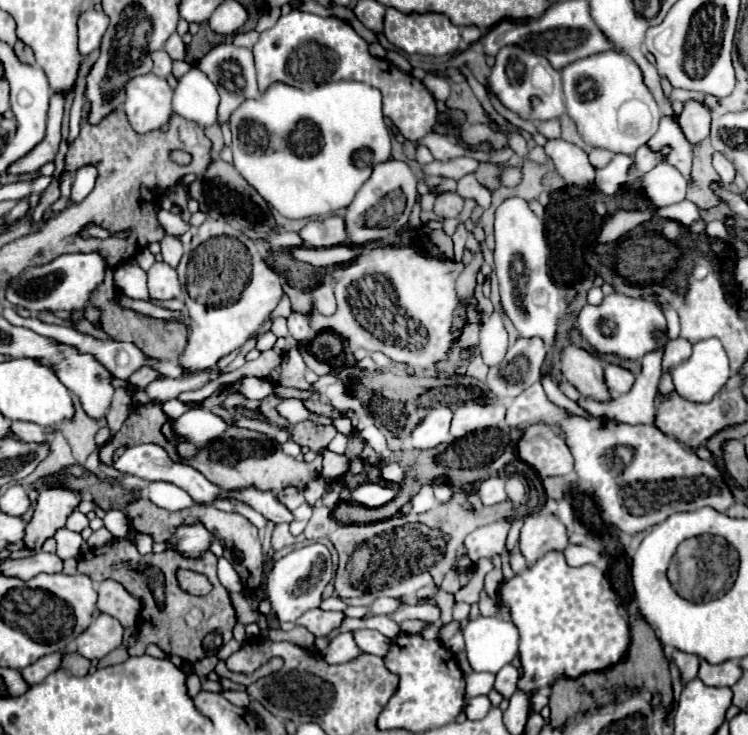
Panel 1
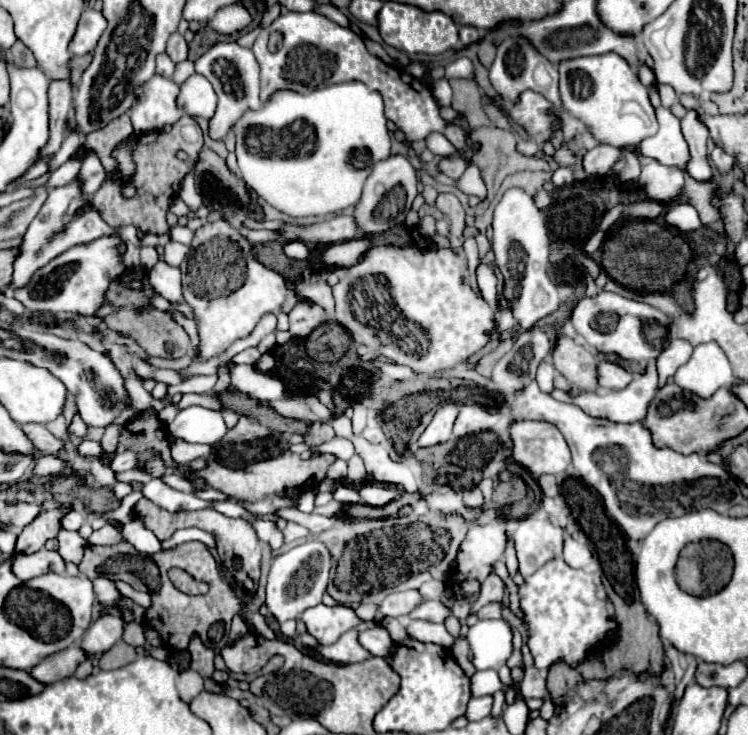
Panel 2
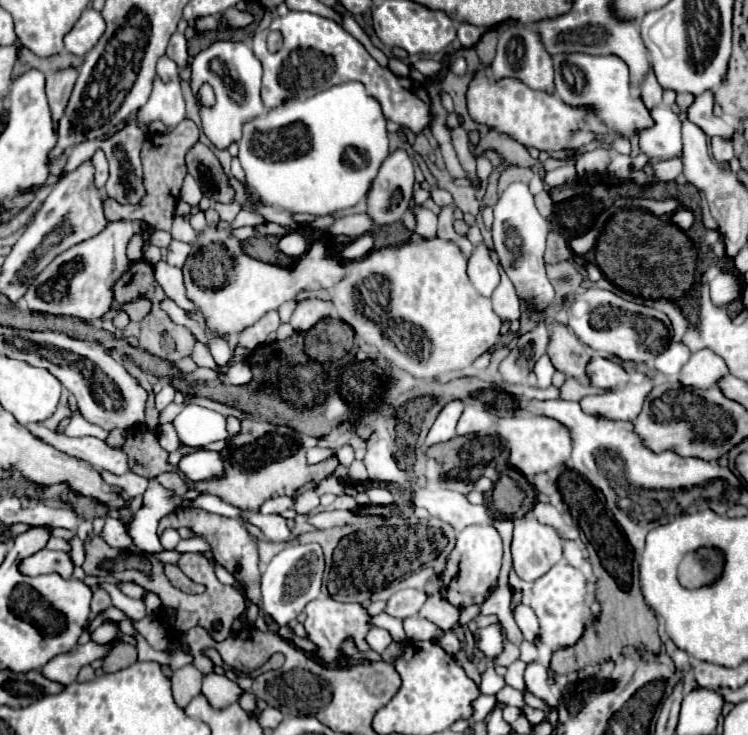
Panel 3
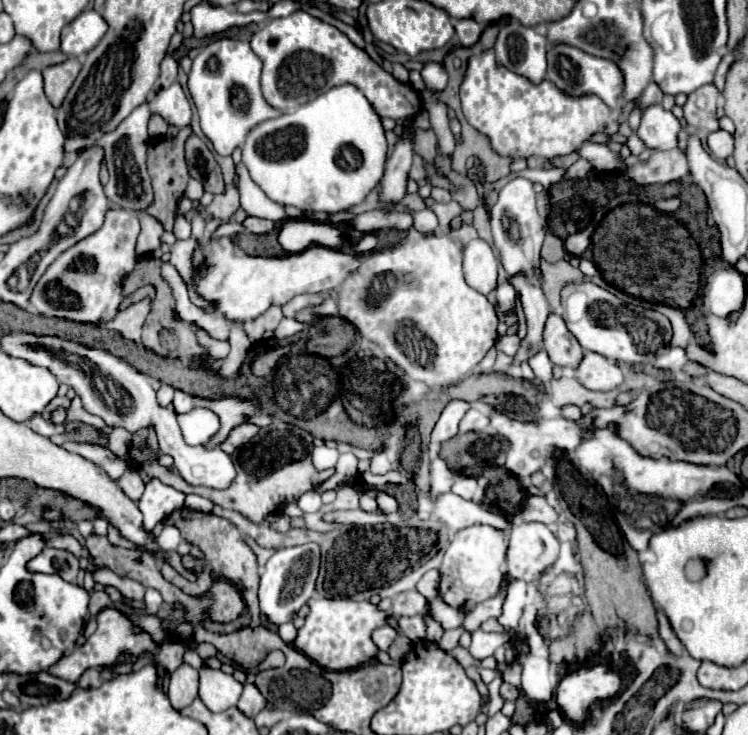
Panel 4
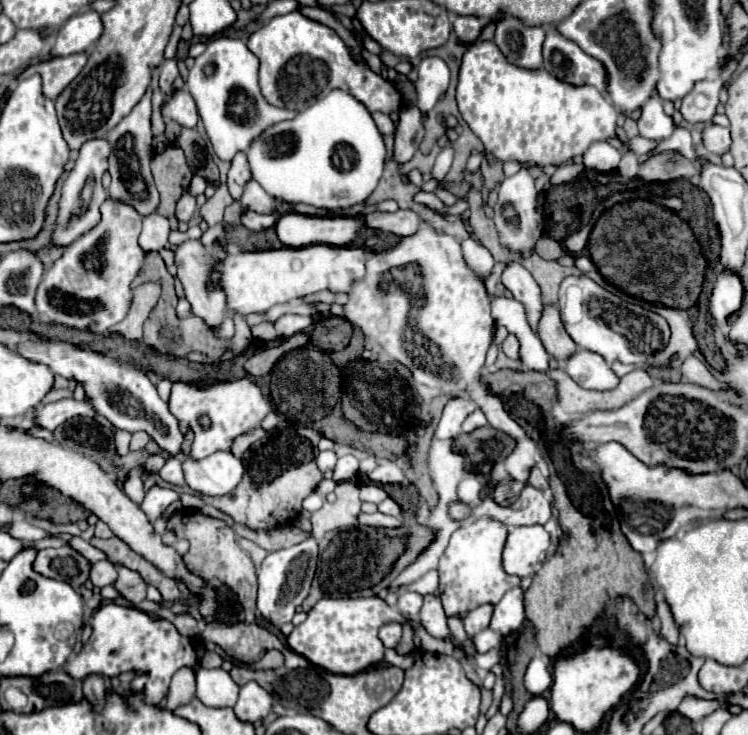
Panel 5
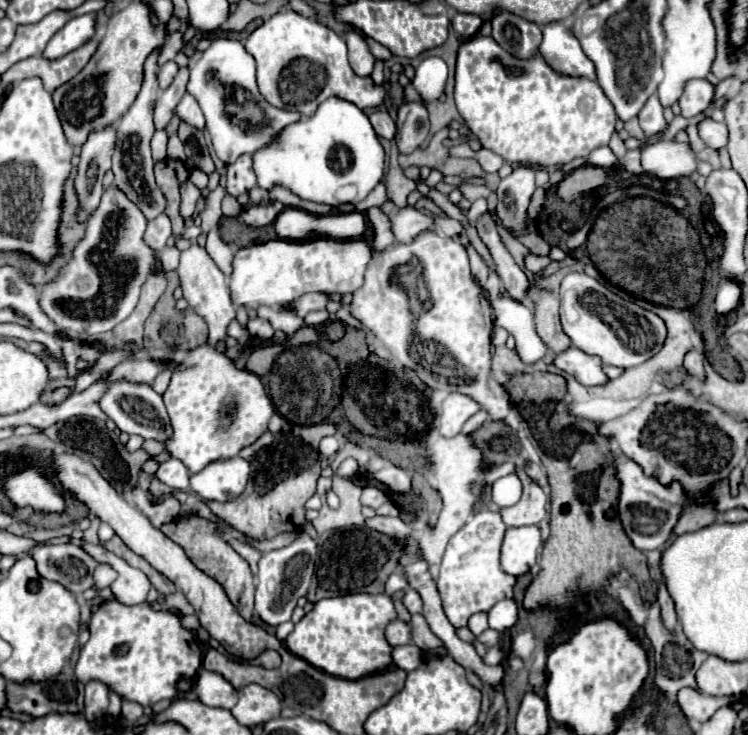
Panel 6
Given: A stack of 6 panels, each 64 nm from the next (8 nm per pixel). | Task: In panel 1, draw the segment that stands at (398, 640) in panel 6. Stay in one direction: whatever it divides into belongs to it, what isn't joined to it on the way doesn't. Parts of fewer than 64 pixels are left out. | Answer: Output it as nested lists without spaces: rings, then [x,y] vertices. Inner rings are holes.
[[[354,630],[352,636],[362,652],[376,654],[376,656],[384,656],[388,652],[390,640],[382,636],[378,630]]]

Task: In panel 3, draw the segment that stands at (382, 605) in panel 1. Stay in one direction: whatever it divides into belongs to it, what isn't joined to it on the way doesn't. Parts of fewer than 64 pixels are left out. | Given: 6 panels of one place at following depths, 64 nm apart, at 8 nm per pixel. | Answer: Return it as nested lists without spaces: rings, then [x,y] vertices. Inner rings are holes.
[[[400,590],[396,594],[392,594],[386,602],[386,608],[384,612],[394,616],[394,618],[408,618],[408,616],[414,616],[418,614],[418,610],[422,608],[422,604],[426,602],[426,594],[420,592],[420,590]]]

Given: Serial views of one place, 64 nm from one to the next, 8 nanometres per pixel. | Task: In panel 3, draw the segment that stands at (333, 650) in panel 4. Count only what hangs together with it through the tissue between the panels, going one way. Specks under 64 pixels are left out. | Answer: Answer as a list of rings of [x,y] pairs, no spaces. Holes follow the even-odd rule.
[[[318,598],[310,602],[304,612],[306,612],[304,628],[308,632],[308,640],[312,640],[318,646],[318,658],[322,658],[326,664],[334,664],[340,658],[338,650],[346,636],[352,636],[360,650],[368,650],[368,644],[364,644],[364,632],[368,632],[368,628],[372,626],[370,626],[370,616],[360,604],[344,604],[332,598]]]

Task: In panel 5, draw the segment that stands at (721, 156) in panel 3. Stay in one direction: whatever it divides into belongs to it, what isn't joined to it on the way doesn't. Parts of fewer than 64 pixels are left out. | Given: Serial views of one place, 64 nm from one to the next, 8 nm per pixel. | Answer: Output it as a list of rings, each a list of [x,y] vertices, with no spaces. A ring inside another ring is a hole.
[[[712,124],[712,128],[704,128],[704,146],[722,156],[724,152],[730,150],[730,144],[732,144],[732,138],[730,138],[730,130],[724,128],[724,126],[718,126],[718,124]]]

